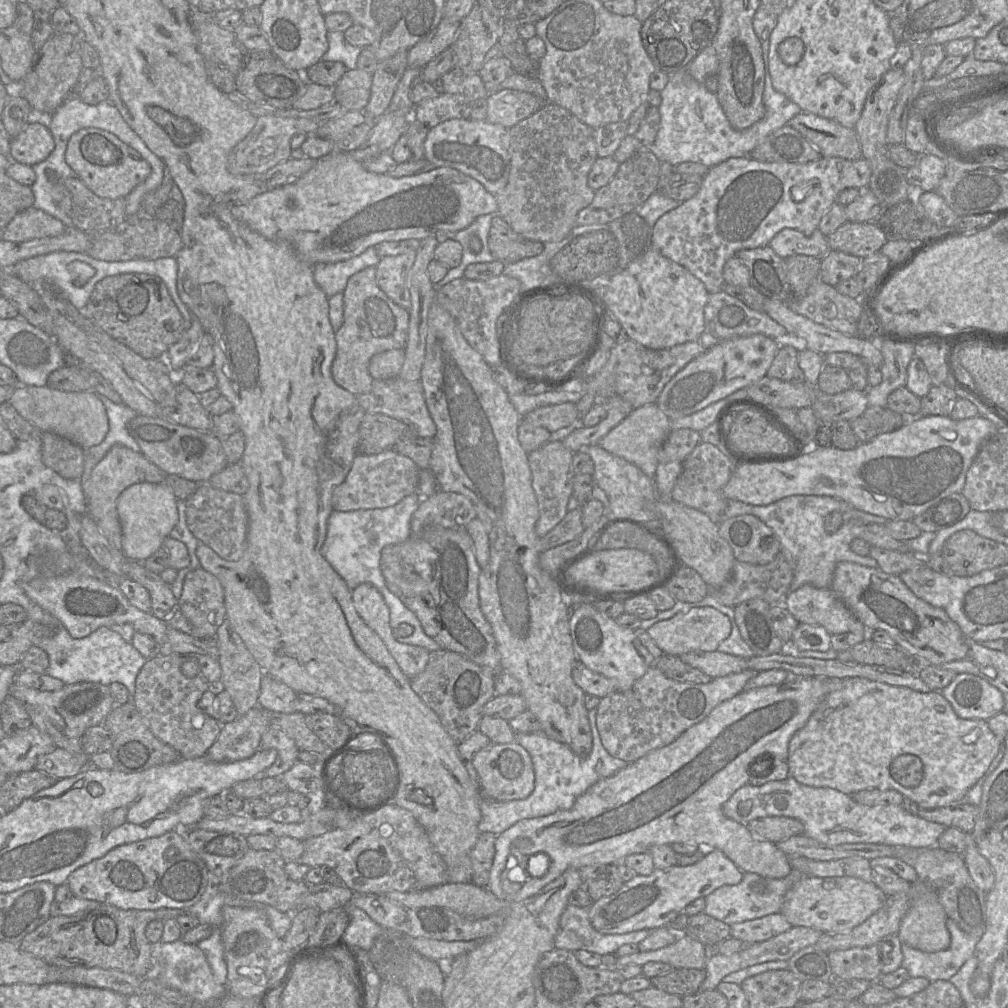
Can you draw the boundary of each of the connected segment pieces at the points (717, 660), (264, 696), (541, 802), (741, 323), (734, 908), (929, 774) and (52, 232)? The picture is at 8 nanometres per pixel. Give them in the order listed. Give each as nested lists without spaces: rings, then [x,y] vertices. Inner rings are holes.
[[[693,651],[679,656],[679,658],[693,668],[696,668],[712,679],[740,673],[748,669],[747,659],[719,651]]]
[[[264,674],[260,684],[258,705],[264,710],[293,713],[297,693],[282,681]]]
[[[597,709],[588,711],[592,733],[592,749],[586,756],[575,754],[568,746],[546,736],[542,731],[516,734],[515,741],[527,750],[534,770],[534,789],[525,799],[496,801],[481,799],[479,831],[499,835],[523,819],[547,816],[560,810],[571,809],[576,799],[601,779],[613,776],[629,763],[612,757],[603,747],[596,726]]]
[[[720,291],[709,295],[709,300],[705,307],[704,331],[698,340],[706,349],[710,349],[719,343],[733,338],[747,337],[756,334],[770,337],[780,344],[788,332],[764,311],[751,309],[726,292]]]
[[[793,869],[787,877],[780,879],[767,878],[755,873],[744,873],[743,879],[741,880],[740,883],[735,885],[721,886],[716,890],[714,890],[711,894],[706,896],[705,897],[706,906],[703,913],[715,919],[718,919],[729,926],[735,923],[741,923],[744,921],[753,920],[770,914],[778,913],[781,911],[786,893],[802,877],[808,877],[808,876],[803,876],[799,872],[793,871]]]
[[[859,677],[830,678],[828,679],[828,689],[828,695],[812,713],[807,723],[794,733],[788,744],[789,776],[801,784],[832,788],[848,795],[870,788],[892,789],[900,792],[908,804],[923,809],[934,809],[963,801],[967,791],[984,775],[1002,748],[1002,741],[991,731],[987,720],[960,718],[940,691],[923,693],[905,686],[893,686]]]
[[[34,206],[18,213],[7,225],[2,239],[23,242],[32,239],[54,237],[62,234],[66,226],[55,217]]]

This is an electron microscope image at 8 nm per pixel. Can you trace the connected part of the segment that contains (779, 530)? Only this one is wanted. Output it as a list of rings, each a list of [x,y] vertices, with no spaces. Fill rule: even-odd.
[[[791,495],[769,505],[751,505],[737,500],[728,500],[724,518],[751,514],[770,527],[780,542],[780,553],[790,562],[794,577],[789,591],[810,584],[816,588],[830,588],[835,568],[839,562],[854,562],[863,566],[879,568],[875,559],[861,556],[850,548],[851,542],[858,538],[862,526],[870,523],[885,524],[885,518],[853,508],[840,498],[816,495]],[[840,511],[843,523],[834,533],[825,530],[825,518],[828,514]]]

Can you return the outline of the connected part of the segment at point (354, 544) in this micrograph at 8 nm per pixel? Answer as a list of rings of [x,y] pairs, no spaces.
[[[415,492],[389,507],[351,511],[333,509],[328,518],[327,533],[321,547],[321,553],[333,569],[345,580],[350,590],[362,583],[368,583],[382,594],[389,608],[389,624],[392,629],[397,628],[401,623],[408,623],[413,627],[411,635],[397,636],[396,640],[398,642],[420,646],[431,652],[441,647],[424,632],[417,616],[388,589],[380,569],[382,549],[387,545],[403,543],[411,536],[411,518],[421,500],[420,494]]]

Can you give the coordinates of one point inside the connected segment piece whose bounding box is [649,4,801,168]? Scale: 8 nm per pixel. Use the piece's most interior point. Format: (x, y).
(693, 127)

